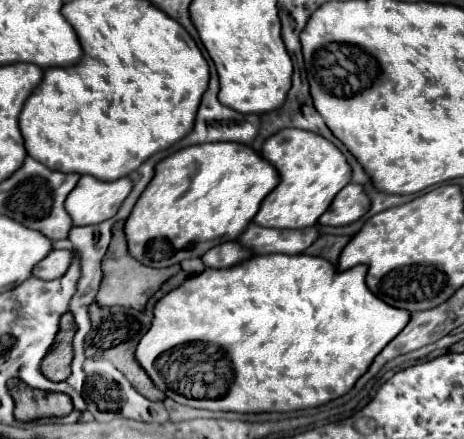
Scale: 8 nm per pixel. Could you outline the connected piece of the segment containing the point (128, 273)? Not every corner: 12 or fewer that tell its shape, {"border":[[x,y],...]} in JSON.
{"border":[[124,221],[112,225],[102,259],[100,307],[144,311],[178,271],[138,265],[126,251]]}

